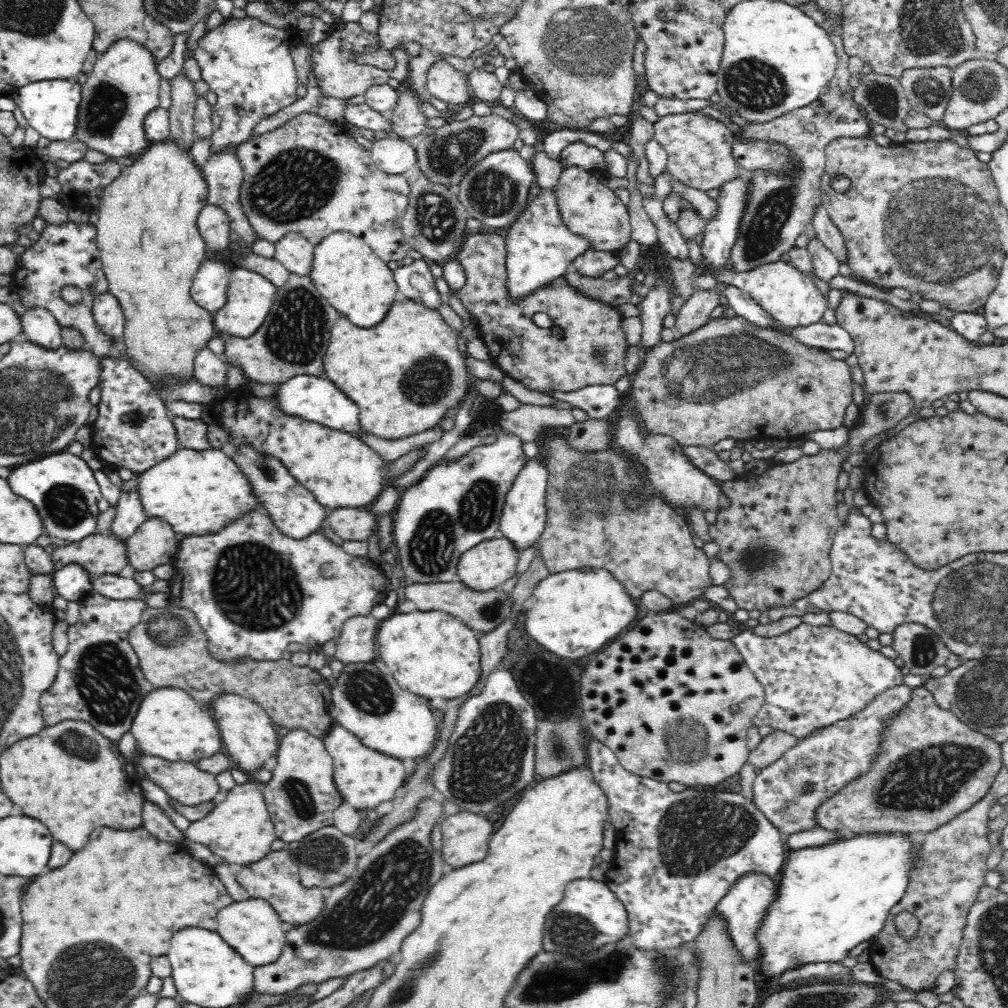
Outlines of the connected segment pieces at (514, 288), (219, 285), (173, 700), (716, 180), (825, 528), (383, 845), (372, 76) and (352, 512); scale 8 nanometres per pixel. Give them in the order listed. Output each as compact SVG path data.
M540 187L537 196L527 204L518 218L508 226L505 268L508 273L508 297L512 301L528 296L536 289L561 278L576 256L590 249L590 239L572 233L564 225L558 199L552 188Z
M205 259L198 267L191 286L196 304L214 313L227 301L230 271L220 261Z
M160 688L152 690L142 700L140 710L134 718L134 724L131 724L132 730L129 730L136 739L140 752L146 755L160 757L169 761L184 761L196 763L198 759L208 758L213 754L222 752L222 739L219 728L215 723L213 715L208 712L210 709L199 705L185 690L180 688Z
M700 111L660 117L654 123L653 137L668 153L666 171L686 186L704 192L744 175L732 155L734 136L728 125Z
M882 393L870 396L870 402L862 406L858 424L850 429L848 442L839 451L820 449L815 455L804 455L791 463L775 463L766 474L746 474L742 478L721 484L722 493L728 497L728 508L718 510L714 524L709 525L711 540L717 544L719 558L730 570L730 578L723 584L736 601L737 608L760 610L767 613L770 606L790 606L796 600L818 590L832 572L830 548L841 525L836 513L837 482L843 470L842 462L852 453L862 449L871 436L892 429L916 410L908 393Z
M428 797L417 804L416 814L407 824L394 827L372 851L360 856L355 873L342 885L323 890L324 910L318 918L303 925L287 927L282 955L276 962L253 968L253 992L256 994L290 994L302 984L319 984L330 978L348 977L355 972L373 968L380 961L386 961L394 952L401 949L404 939L416 930L421 923L423 902L432 886L443 875L448 874L450 866L445 865L440 856L432 854L432 832L444 816L444 801Z
M340 20L330 26L327 35L326 39L312 46L309 56L318 87L325 97L350 99L353 96L363 95L374 84L386 84L390 78L396 78L399 81L410 79L409 67L412 56L404 48L392 50L392 56L396 61L396 66L392 70L380 70L375 66L358 62L366 49L377 47L379 42L377 33L367 32L360 23Z
M332 508L326 512L326 521L344 541L366 541L376 526L374 515L368 508Z

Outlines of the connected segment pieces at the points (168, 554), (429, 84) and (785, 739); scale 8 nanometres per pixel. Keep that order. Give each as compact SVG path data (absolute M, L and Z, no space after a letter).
M147 518L126 540L126 556L136 571L151 571L160 564L170 564L175 556L176 531L168 522Z
M444 59L428 68L425 87L429 96L446 103L449 109L460 109L470 100L467 77Z
M775 730L762 738L754 750L750 750L747 762L762 769L774 764L786 750L796 746L799 738L783 730Z

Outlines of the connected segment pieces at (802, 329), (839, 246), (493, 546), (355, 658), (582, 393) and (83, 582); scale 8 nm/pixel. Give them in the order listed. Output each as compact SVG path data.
M816 322L808 326L781 326L787 334L798 339L801 344L816 349L841 350L844 353L854 354L855 345L850 333L838 324L827 324L825 322Z
M823 203L818 204L818 208L816 208L811 228L814 228L817 233L816 237L829 248L829 251L834 254L839 262L848 263L848 253L846 253L844 236L842 236L838 227L832 222Z
M506 537L480 542L460 556L459 581L478 592L500 588L516 573L518 556L519 550Z
M352 616L342 626L340 636L336 639L334 658L345 665L355 662L371 662L376 658L376 632L380 622L368 616Z
M591 385L572 392L542 392L557 400L569 402L574 407L588 413L589 419L604 419L616 414L621 408L620 393L614 385Z
M70 563L52 572L52 582L56 587L56 595L66 600L81 602L92 592L92 576L82 569L82 565Z

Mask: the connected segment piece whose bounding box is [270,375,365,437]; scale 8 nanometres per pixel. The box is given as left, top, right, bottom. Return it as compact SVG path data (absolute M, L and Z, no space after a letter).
M301 375L276 386L278 386L277 393L270 399L274 399L279 404L279 410L285 414L315 422L330 429L347 432L355 437L365 432L360 427L358 406L344 392L340 392L327 377Z

